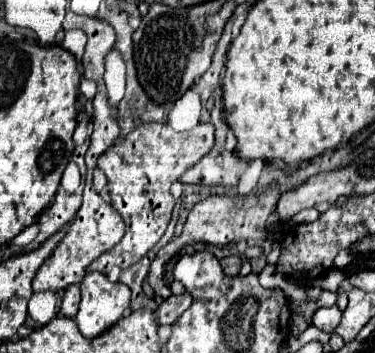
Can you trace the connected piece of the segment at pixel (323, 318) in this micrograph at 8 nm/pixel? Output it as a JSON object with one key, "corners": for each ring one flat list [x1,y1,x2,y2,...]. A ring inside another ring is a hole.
{"corners":[[320,308,316,310,314,314,314,326,322,332,328,332,332,334,336,330,336,326,340,324,340,318,342,318,342,312,338,308]]}

